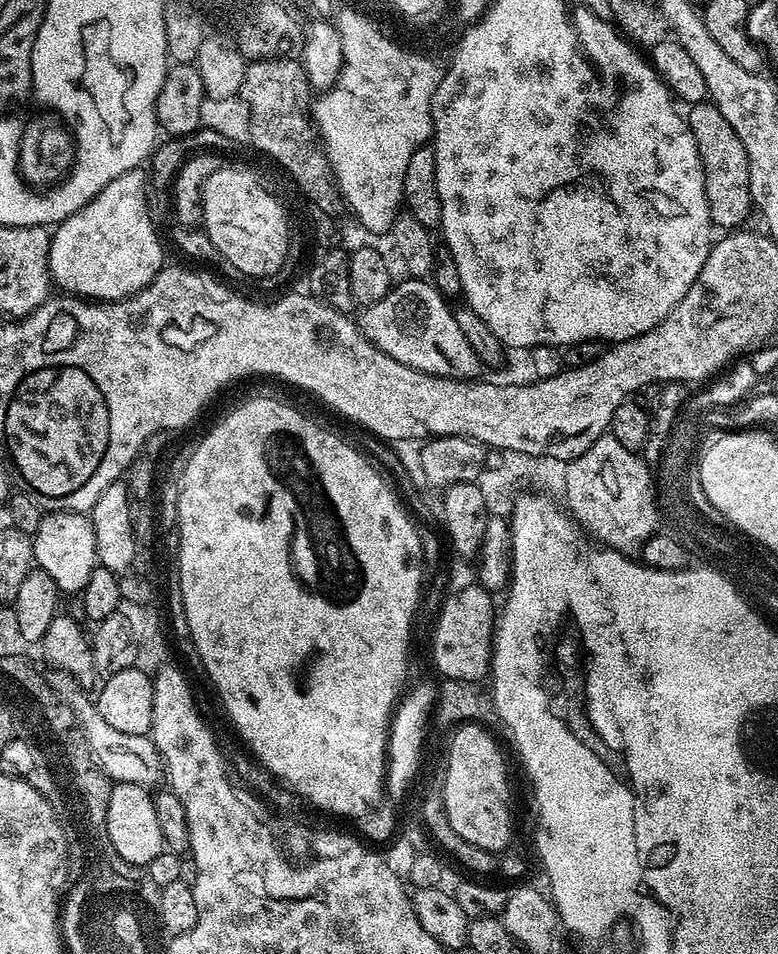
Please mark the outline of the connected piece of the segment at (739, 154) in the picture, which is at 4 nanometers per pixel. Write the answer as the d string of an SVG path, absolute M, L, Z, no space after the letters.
M711 102L702 104L693 104L687 109L686 119L688 128L694 134L694 142L698 146L700 161L704 167L704 185L706 186L706 198L708 199L708 209L713 225L720 230L736 230L741 227L740 224L748 216L748 211L753 211L752 195L750 194L750 170L748 169L748 155L738 138L734 134L730 122L722 118L722 114Z

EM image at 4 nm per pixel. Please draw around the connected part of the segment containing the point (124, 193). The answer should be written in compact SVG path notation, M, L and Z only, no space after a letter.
M131 168L126 174L114 178L114 182L107 184L84 207L55 225L50 242L50 274L53 285L61 293L97 302L127 300L129 296L141 292L165 267L164 248L152 225L154 216L148 206L146 176L142 173L140 168Z

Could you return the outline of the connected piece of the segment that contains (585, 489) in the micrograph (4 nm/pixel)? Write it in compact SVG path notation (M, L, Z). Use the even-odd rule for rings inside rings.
M605 434L592 443L590 450L567 461L562 495L568 499L567 511L593 541L605 548L625 554L639 553L647 540L657 535L656 523L661 509L646 510L640 506L640 467L643 459L626 450L618 438Z

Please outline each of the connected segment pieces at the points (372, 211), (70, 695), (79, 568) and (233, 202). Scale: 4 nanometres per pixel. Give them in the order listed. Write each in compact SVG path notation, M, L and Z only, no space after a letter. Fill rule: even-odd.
M344 6L335 13L334 25L340 32L342 58L341 70L337 75L337 80L333 82L332 87L323 93L319 98L320 101L316 105L311 105L310 115L314 121L314 127L318 133L319 139L322 141L324 154L328 158L329 164L332 165L332 175L334 183L340 190L343 203L352 207L354 215L360 219L360 224L368 232L384 232L391 233L392 224L396 221L396 217L402 208L404 198L404 175L406 174L406 166L410 163L410 154L414 154L414 150L425 147L432 138L432 99L434 98L435 86L432 84L434 74L428 71L428 63L425 60L415 60L409 58L408 55L395 52L388 38L382 38L371 26L366 26L358 18L352 17L352 6Z
M57 669L49 675L48 679L56 695L73 711L85 743L104 770L107 770L117 783L141 784L147 788L154 788L158 786L156 784L163 783L166 776L164 759L161 758L160 751L149 735L125 734L122 730L115 729L106 718L103 718L99 705L93 699L91 701L81 689L83 687L75 676Z
M49 511L42 518L32 541L36 567L50 574L50 578L54 578L61 593L83 593L86 582L90 582L90 574L98 566L94 526L91 519L82 512Z
M227 166L210 174L204 187L204 219L202 227L208 232L211 242L220 251L220 259L224 264L237 268L244 276L272 276L279 268L285 267L287 250L290 245L290 233L287 216L281 201L267 188L259 185L260 176L247 172L247 167Z

